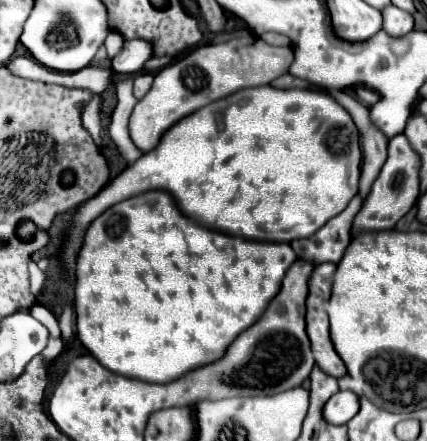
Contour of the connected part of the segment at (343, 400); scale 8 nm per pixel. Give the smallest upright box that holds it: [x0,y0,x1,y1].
[327,391,359,424]

